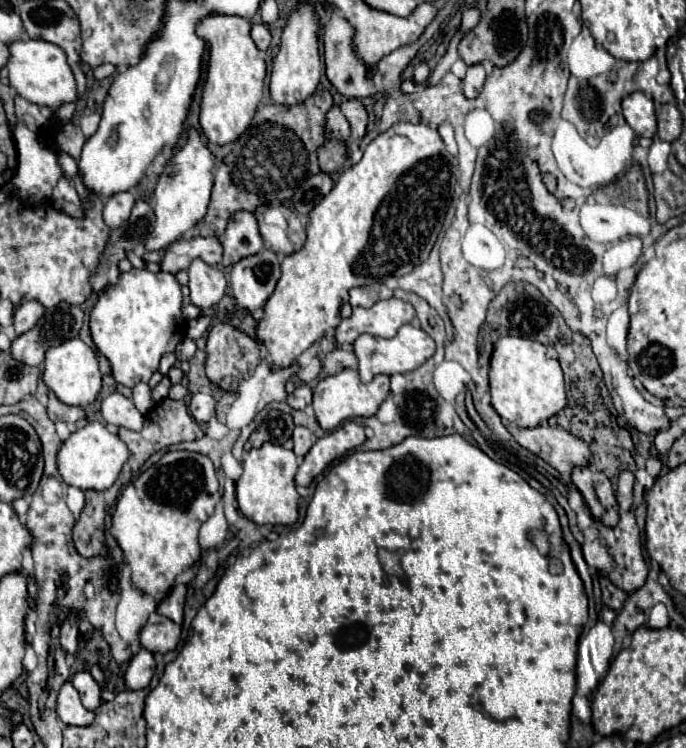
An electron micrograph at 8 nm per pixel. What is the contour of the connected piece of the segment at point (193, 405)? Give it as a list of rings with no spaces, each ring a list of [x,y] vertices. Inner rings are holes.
[[[195,392],[189,402],[191,414],[197,422],[207,422],[209,418],[213,418],[213,406],[215,406],[215,400],[209,392]]]

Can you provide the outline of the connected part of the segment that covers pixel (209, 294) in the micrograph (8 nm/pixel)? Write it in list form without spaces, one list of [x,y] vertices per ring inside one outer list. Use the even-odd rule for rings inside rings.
[[[193,260],[189,266],[189,298],[201,310],[217,306],[225,294],[225,278],[221,270],[213,266],[205,266],[201,260]]]

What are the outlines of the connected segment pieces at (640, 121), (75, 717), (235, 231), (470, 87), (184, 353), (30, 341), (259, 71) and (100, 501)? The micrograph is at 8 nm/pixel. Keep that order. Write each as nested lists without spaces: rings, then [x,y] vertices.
[[[633,92],[623,98],[623,116],[639,136],[651,138],[657,132],[653,100],[643,92]]]
[[[65,682],[59,692],[57,714],[59,714],[61,722],[69,724],[69,726],[89,726],[95,718],[95,714],[81,704],[79,692],[73,688],[71,682]]]
[[[237,212],[229,220],[229,224],[219,240],[223,244],[221,266],[225,266],[225,268],[237,264],[241,258],[253,256],[259,250],[263,250],[263,240],[257,230],[257,220],[255,220],[253,212]]]
[[[473,64],[469,66],[467,70],[467,76],[463,78],[463,94],[467,98],[475,98],[481,88],[483,88],[483,82],[485,82],[485,66],[483,64]]]
[[[189,338],[187,340],[181,340],[179,346],[177,346],[177,350],[175,350],[177,360],[191,360],[193,354],[195,354],[195,342],[189,340]]]
[[[29,330],[15,338],[11,342],[11,356],[17,362],[29,364],[29,366],[39,366],[45,358],[45,346],[39,342],[37,330]]]
[[[217,12],[205,16],[197,26],[197,36],[209,42],[209,62],[201,94],[199,124],[203,134],[213,144],[227,144],[243,134],[263,94],[265,62],[259,58],[259,50],[251,38],[251,26],[253,22],[247,18]]]
[[[121,480],[103,492],[87,490],[85,508],[73,528],[73,542],[81,556],[87,558],[105,552],[105,546],[99,542],[103,536],[103,522],[109,506],[115,504],[119,490],[121,490]]]

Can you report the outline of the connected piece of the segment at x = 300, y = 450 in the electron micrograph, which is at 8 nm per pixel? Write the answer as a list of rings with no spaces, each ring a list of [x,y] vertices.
[[[295,426],[295,430],[293,430],[293,444],[295,444],[293,452],[295,452],[295,456],[303,458],[309,452],[309,448],[315,444],[315,440],[317,440],[317,436],[311,430],[307,430],[305,426]]]

